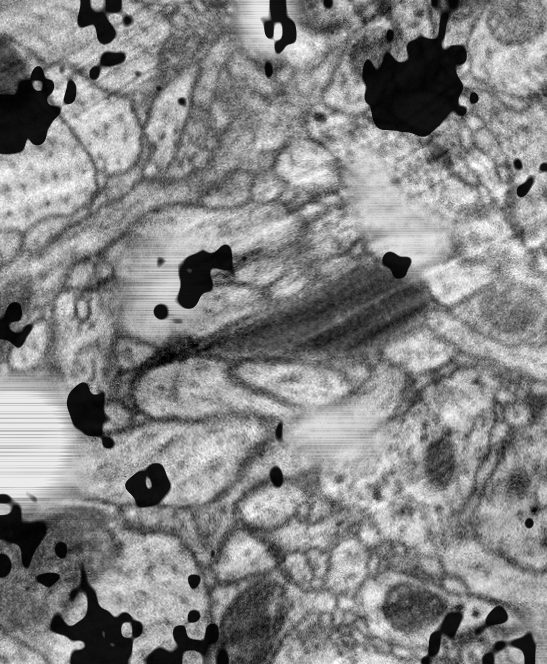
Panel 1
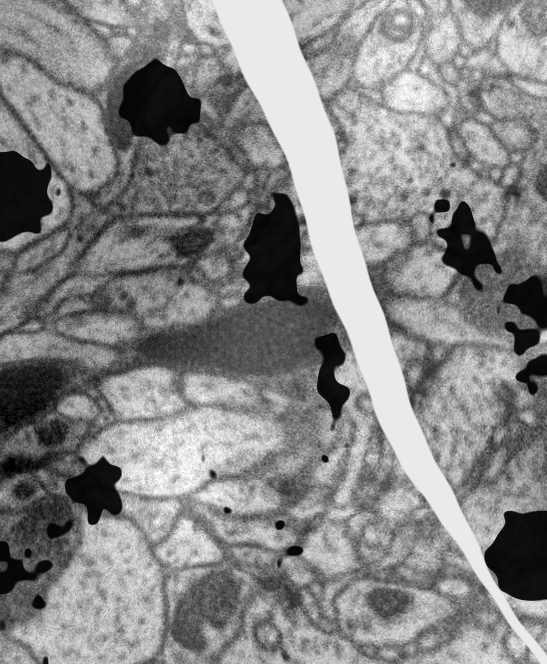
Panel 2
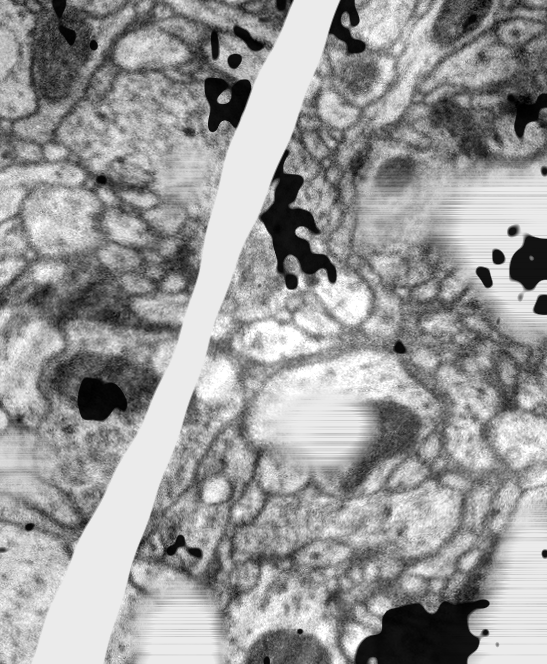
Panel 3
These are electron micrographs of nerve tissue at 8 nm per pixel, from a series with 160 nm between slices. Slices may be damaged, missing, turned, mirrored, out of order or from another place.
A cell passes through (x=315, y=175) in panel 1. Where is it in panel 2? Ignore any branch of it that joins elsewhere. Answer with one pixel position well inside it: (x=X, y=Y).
(x=267, y=152)

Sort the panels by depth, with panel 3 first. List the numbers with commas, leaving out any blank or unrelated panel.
3, 2, 1

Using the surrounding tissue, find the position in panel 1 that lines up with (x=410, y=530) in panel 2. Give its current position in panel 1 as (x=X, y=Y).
(x=424, y=523)

